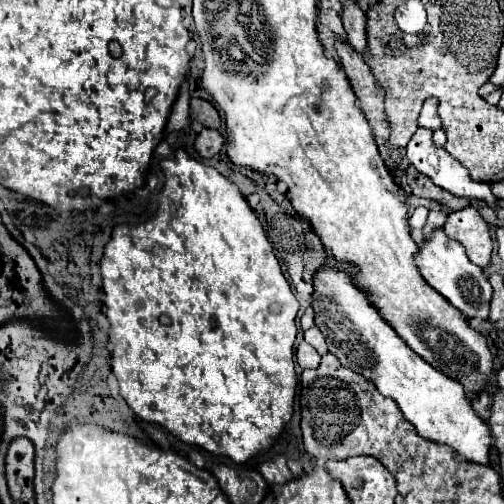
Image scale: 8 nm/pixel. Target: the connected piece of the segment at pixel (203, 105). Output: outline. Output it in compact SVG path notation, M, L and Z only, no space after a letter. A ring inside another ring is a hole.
M191 99L191 119L199 121L211 129L219 129L219 125L221 125L217 109L205 99Z

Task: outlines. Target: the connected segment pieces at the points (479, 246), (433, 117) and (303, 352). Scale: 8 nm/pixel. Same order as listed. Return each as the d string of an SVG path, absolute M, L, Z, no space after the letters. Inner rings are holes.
M467 207L461 211L449 213L445 221L445 233L451 239L457 239L459 243L463 243L467 249L467 257L481 269L491 263L493 241L489 235L489 225L479 215L477 209Z
M429 97L425 99L423 107L421 107L421 113L419 113L419 127L425 127L425 129L439 129L441 127L441 121L439 121L439 115L437 115L437 99L435 97Z
M301 341L299 345L297 345L297 351L295 351L295 359L297 359L297 363L303 367L303 369L315 369L317 365L319 365L319 353L309 345L309 343L305 343L305 341Z

